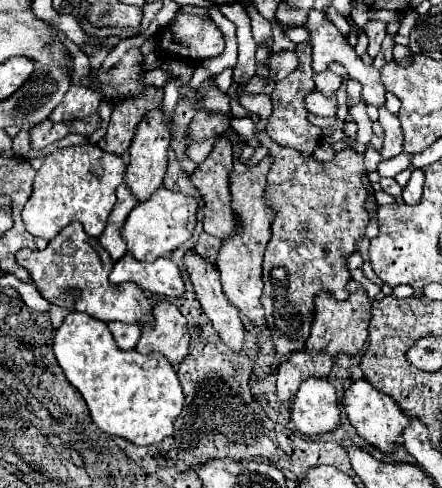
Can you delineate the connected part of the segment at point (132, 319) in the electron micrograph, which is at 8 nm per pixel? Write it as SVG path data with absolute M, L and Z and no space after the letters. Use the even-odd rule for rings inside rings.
M72 223L64 227L44 251L20 249L16 253L16 261L24 269L28 269L44 299L68 311L84 311L90 317L100 319L104 323L108 321L122 321L136 325L154 323L154 319L144 319L146 315L152 313L152 305L148 301L148 295L140 287L136 287L136 283L112 285L108 281L108 275L112 271L112 259L98 239L86 235L80 223ZM86 289L90 289L90 297L84 297Z

